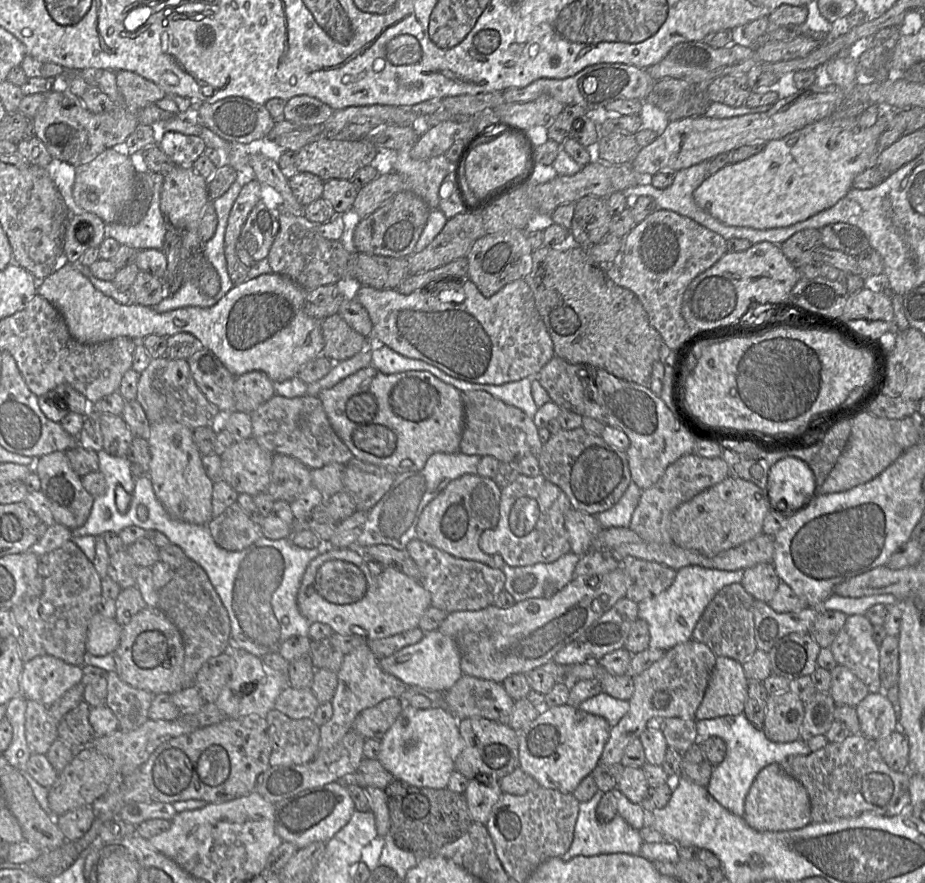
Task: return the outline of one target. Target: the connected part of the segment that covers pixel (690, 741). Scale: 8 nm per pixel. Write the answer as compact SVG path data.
M653 717L647 728L660 730L670 748L683 753L699 741L696 719Z

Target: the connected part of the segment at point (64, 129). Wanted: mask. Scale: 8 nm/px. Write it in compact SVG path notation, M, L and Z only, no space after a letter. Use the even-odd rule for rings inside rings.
M118 71L116 82L122 103L104 113L92 113L85 108L79 96L58 87L45 94L43 103L33 117L34 136L41 140L52 158L78 166L87 163L107 149L124 143L139 125L138 113L150 104L167 97L155 83L131 71Z

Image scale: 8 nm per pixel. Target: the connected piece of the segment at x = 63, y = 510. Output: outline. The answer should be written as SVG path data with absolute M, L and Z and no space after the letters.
M56 451L34 459L33 471L40 479L40 491L46 497L56 523L69 529L81 527L88 520L94 497L84 488L81 477L70 466L66 453Z

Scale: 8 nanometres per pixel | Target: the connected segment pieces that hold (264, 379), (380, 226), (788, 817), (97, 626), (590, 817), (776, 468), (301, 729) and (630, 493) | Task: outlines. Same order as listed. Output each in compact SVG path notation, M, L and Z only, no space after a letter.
M254 370L235 379L234 410L250 414L276 393L276 384L264 372Z
M401 191L386 201L369 216L361 219L354 230L353 241L357 252L393 258L407 258L427 223L431 210L425 201L411 191Z
M780 764L764 767L756 776L746 796L744 820L757 831L797 830L811 823L810 798L806 788L788 775Z
M97 611L88 626L87 653L94 656L112 654L120 643L121 632L122 626L115 618L104 617Z
M598 790L588 801L579 803L579 813L574 829L573 841L568 851L561 856L564 861L582 856L596 856L599 854L626 853L638 855L644 843L639 830L630 826L623 817L616 816L607 823L602 823L596 816L596 808L605 792Z
M796 457L780 459L769 470L768 496L772 508L779 512L800 510L815 487L811 468Z
M272 709L265 719L272 745L269 760L271 766L304 764L316 756L321 726L312 718L293 719Z
M632 480L620 498L610 509L593 514L602 528L629 527L632 514L637 507L642 490Z

